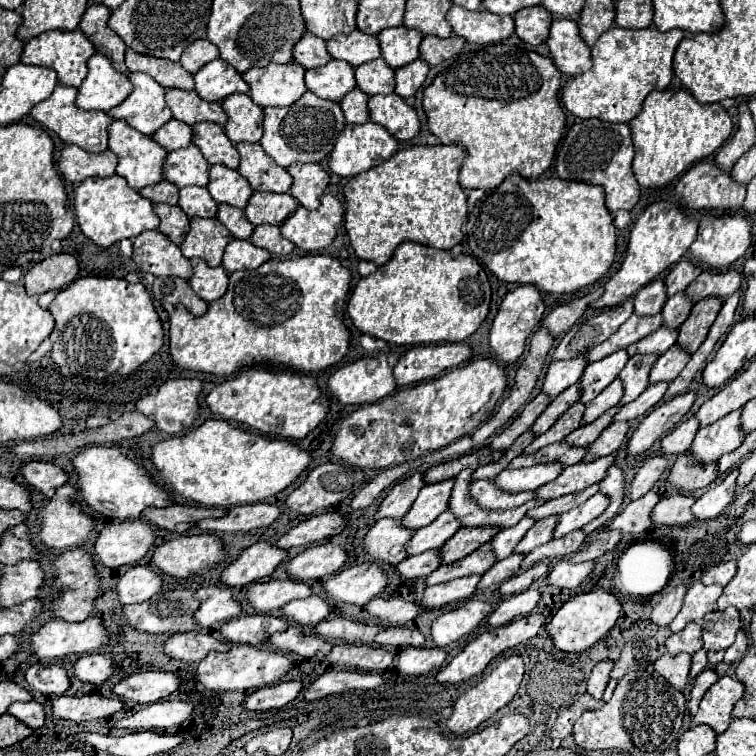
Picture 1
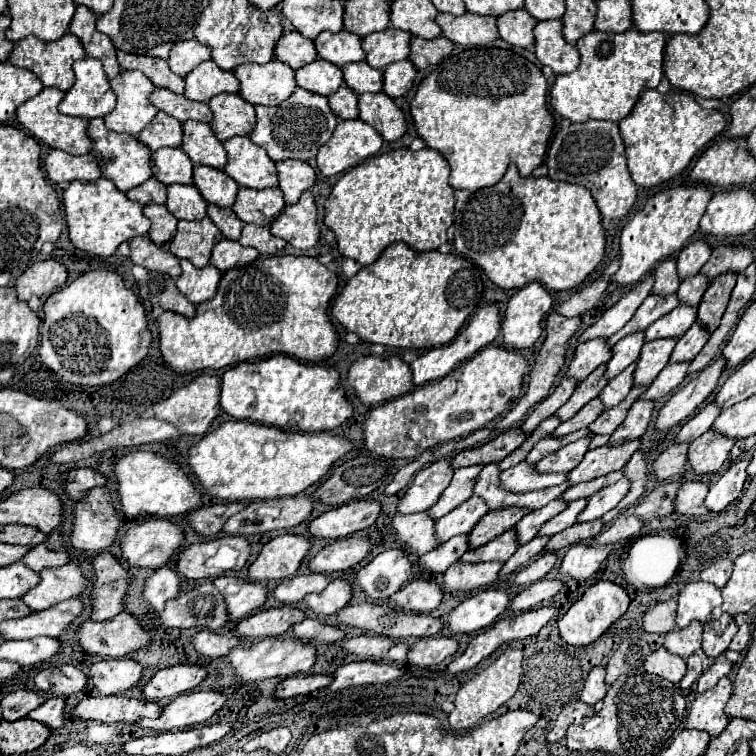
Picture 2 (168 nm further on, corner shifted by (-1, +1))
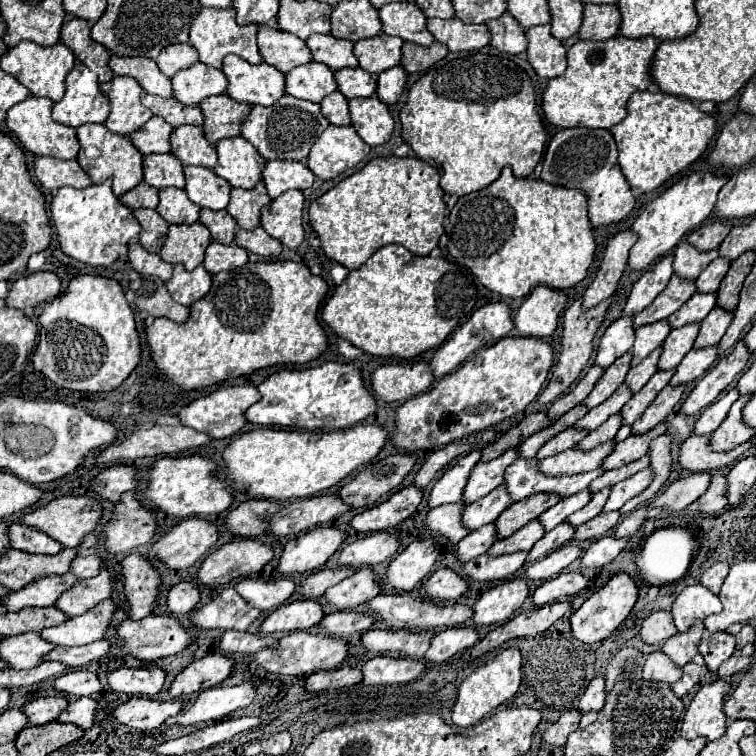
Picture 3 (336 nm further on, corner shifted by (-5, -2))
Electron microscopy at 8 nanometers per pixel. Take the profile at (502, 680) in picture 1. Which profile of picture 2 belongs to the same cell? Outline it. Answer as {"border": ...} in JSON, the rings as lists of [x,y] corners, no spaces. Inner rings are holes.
{"border":[[[506,649],[488,669],[474,675],[468,683],[462,685],[462,689],[456,695],[454,711],[450,713],[448,721],[454,729],[470,729],[476,723],[480,723],[486,715],[494,713],[500,705],[504,705],[518,689],[522,673],[522,651],[518,649]]]}

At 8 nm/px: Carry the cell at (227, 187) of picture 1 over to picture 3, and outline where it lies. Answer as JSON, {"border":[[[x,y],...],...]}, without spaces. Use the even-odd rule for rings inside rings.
{"border":[[[184,166],[184,178],[186,178],[184,190],[188,198],[194,204],[198,204],[200,208],[220,210],[228,206],[232,186],[226,180],[222,180],[220,176],[212,174],[210,168]]]}

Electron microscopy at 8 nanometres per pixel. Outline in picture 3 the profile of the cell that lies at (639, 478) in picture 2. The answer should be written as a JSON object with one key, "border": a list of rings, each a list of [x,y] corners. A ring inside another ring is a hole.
{"border":[[[666,432],[666,434],[658,436],[652,442],[652,446],[650,446],[650,466],[654,470],[654,482],[644,492],[640,492],[638,496],[634,496],[632,500],[628,500],[620,508],[622,516],[630,514],[632,510],[636,510],[636,506],[640,506],[640,504],[648,502],[650,498],[654,498],[656,492],[664,486],[664,482],[670,476],[670,468],[672,468],[672,454],[670,454],[670,450],[672,450],[672,432]]]}

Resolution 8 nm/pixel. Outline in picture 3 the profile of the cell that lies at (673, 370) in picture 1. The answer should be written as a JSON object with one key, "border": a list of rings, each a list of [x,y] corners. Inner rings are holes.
{"border":[[[720,306],[712,308],[712,312],[700,324],[700,334],[694,342],[694,348],[706,348],[706,346],[718,344],[720,338],[724,336],[724,332],[728,330],[732,318],[734,318],[734,312],[728,312]]]}

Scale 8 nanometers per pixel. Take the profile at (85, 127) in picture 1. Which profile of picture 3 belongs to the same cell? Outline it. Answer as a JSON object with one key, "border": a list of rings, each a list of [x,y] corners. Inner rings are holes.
{"border":[[[30,96],[30,98],[18,102],[16,106],[12,106],[8,110],[6,126],[10,128],[10,132],[16,134],[20,144],[26,150],[34,152],[36,156],[52,156],[52,158],[58,158],[58,160],[76,158],[76,154],[80,150],[80,144],[78,144],[78,138],[76,138],[76,130],[68,128],[68,126],[62,126],[62,124],[56,124],[52,120],[52,116],[50,116],[50,110],[52,110],[52,102],[48,98]]]}

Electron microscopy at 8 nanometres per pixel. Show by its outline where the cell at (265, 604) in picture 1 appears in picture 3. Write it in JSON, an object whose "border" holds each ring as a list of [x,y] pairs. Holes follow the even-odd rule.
{"border":[[[324,568],[324,570],[318,570],[318,572],[312,572],[306,580],[304,580],[304,586],[302,586],[302,594],[304,598],[320,598],[330,586],[342,582],[344,578],[352,576],[356,572],[356,568],[336,568],[330,570],[330,568]]]}

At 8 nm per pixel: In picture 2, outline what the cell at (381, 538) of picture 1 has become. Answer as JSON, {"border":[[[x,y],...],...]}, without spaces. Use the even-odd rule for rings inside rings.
{"border":[[[426,513],[394,515],[392,529],[396,539],[416,555],[424,555],[436,547],[434,519],[430,519]]]}

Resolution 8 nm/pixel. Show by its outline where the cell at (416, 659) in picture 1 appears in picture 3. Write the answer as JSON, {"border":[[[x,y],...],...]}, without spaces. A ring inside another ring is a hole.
{"border":[[[458,626],[458,628],[448,628],[438,632],[432,642],[428,652],[424,654],[426,660],[430,662],[444,662],[452,658],[456,652],[466,650],[478,642],[478,632],[472,626]]]}

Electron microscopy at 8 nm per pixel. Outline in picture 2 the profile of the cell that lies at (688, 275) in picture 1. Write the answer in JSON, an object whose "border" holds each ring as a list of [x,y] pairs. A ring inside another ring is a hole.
{"border":[[[696,241],[696,243],[690,243],[688,247],[684,247],[684,251],[680,251],[676,257],[680,281],[700,273],[702,265],[710,259],[710,253],[712,253],[712,249],[704,241]]]}

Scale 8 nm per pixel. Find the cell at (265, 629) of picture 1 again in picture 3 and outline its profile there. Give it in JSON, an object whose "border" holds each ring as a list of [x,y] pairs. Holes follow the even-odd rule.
{"border":[[[294,600],[274,610],[260,624],[260,632],[264,634],[284,632],[286,634],[286,632],[296,632],[296,630],[308,630],[316,626],[322,618],[324,618],[324,612],[318,600]]]}

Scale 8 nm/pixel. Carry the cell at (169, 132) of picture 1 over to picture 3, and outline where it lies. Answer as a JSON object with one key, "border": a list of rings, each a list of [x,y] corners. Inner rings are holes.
{"border":[[[150,118],[140,130],[136,130],[130,140],[132,144],[146,156],[154,152],[168,152],[170,150],[170,132],[174,128],[164,122],[164,118]]]}

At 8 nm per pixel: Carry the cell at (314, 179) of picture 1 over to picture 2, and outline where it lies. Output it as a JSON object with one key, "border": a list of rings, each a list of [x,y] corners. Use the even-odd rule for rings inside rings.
{"border":[[[294,159],[280,161],[280,163],[276,163],[276,169],[278,169],[278,177],[280,177],[278,187],[284,191],[286,205],[298,203],[300,195],[304,191],[310,191],[316,181],[316,173],[306,161],[294,161]]]}

